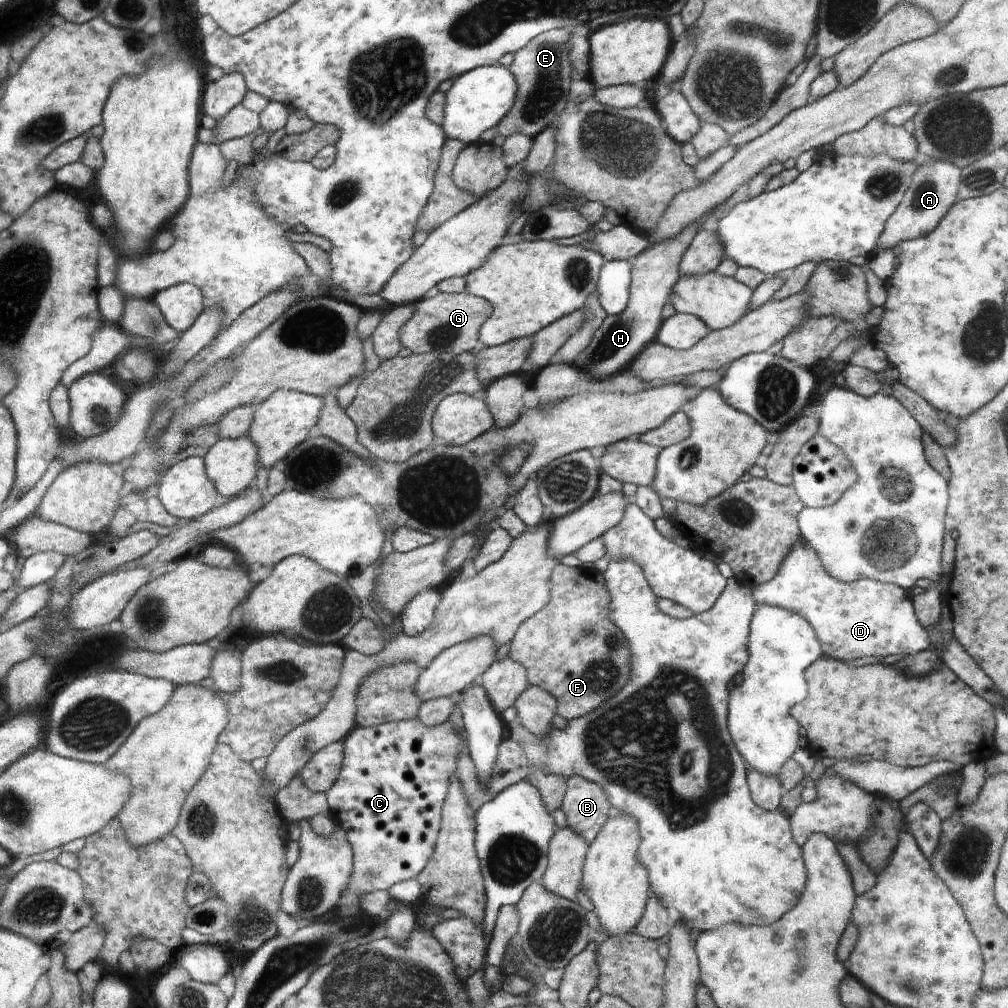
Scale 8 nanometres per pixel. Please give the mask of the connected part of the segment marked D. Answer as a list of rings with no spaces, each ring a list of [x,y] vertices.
[[[799,539],[780,572],[770,582],[752,590],[756,606],[773,604],[800,611],[812,624],[824,655],[834,660],[884,658],[885,656],[918,655],[931,650],[927,628],[918,619],[914,599],[907,589],[874,579],[851,583],[839,581],[827,572],[812,545]]]

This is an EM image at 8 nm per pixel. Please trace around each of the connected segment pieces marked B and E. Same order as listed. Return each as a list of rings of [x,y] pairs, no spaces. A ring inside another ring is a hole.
[[[571,776],[567,780],[561,807],[567,826],[580,833],[589,844],[612,813],[605,790],[581,776]]]
[[[560,27],[535,36],[530,43],[520,51],[514,53],[514,61],[508,67],[517,82],[517,93],[512,108],[497,124],[502,138],[514,134],[535,137],[543,131],[554,118],[566,110],[566,96],[570,90],[570,50],[568,48],[568,34]]]

